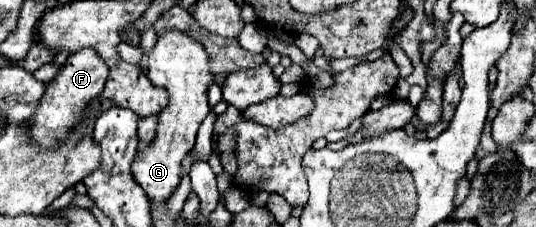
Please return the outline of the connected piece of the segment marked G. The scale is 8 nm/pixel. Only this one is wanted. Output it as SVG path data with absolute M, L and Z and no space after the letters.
M178 30L164 32L158 38L148 56L148 64L148 78L152 84L168 92L168 106L158 114L154 142L146 152L136 154L132 162L132 176L144 188L152 204L162 204L176 192L182 176L182 158L194 148L196 132L210 112L208 84L214 78L210 76L210 62L202 44Z

